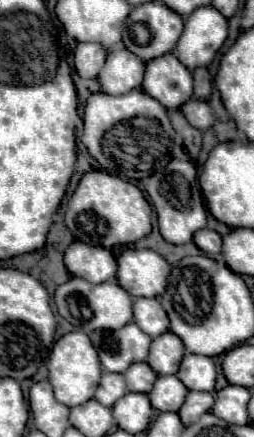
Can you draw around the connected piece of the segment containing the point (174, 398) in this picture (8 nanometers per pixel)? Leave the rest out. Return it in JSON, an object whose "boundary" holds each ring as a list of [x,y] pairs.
{"boundary":[[[161,375],[155,381],[155,387],[149,391],[149,399],[153,409],[159,411],[179,411],[183,399],[187,395],[187,387],[175,379],[175,375]]]}

